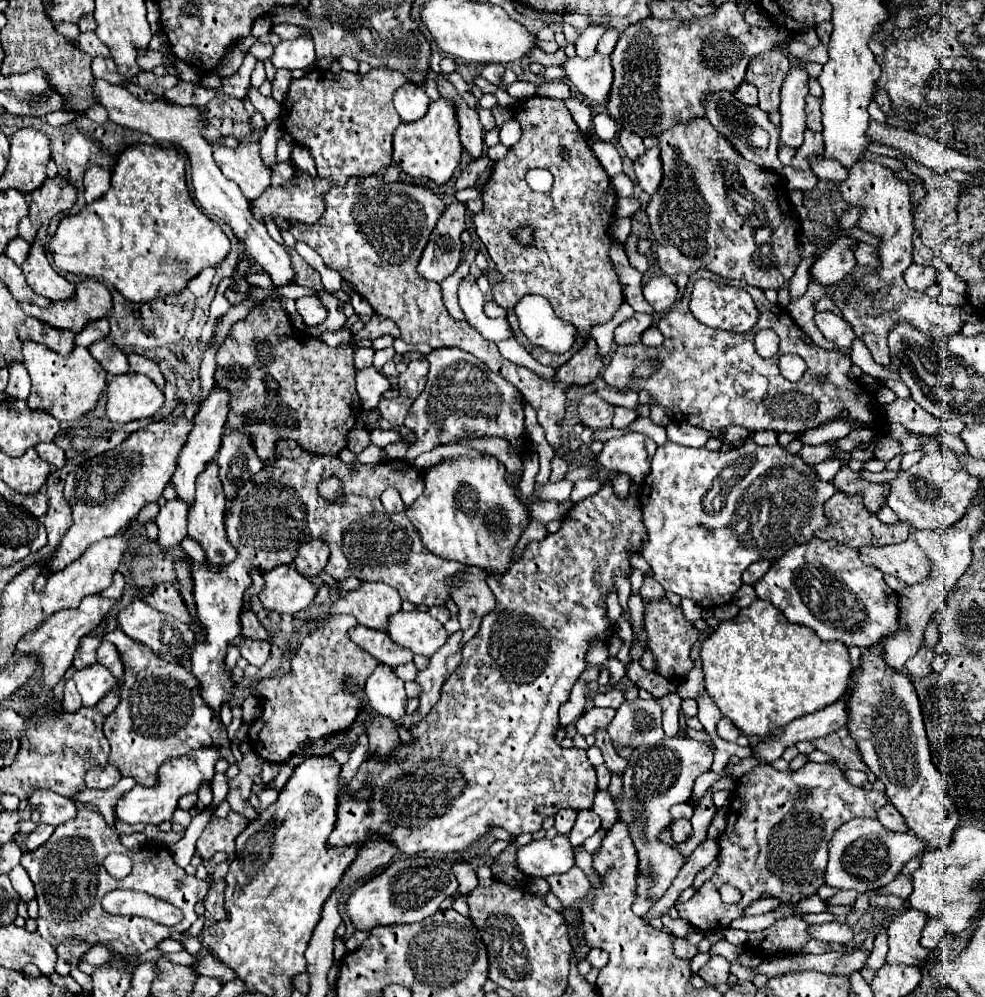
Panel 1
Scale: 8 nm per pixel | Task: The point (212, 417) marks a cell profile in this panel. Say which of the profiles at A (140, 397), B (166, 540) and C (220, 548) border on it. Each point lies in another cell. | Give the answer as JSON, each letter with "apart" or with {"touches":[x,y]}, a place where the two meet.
{"A":"apart","B":{"touches":[183,501]},"C":{"touches":[196,481]}}

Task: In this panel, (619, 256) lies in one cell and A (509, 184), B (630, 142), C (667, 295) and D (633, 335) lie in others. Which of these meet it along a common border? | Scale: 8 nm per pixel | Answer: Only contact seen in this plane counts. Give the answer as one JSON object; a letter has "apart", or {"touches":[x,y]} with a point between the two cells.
{"A":{"touches":[616,271]},"B":"apart","C":{"touches":[646,299]},"D":{"touches":[643,313]}}

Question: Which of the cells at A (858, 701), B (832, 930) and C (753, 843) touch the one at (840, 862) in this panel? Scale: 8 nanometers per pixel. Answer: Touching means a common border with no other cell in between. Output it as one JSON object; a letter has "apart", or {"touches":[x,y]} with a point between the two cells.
{"A":{"touches":[919,839]},"B":"apart","C":{"touches":[831,838]}}

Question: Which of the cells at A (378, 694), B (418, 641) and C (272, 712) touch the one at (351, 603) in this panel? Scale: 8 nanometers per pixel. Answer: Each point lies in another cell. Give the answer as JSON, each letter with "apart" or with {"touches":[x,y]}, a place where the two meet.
{"A":"apart","B":{"touches":[389,616]},"C":{"touches":[346,614]}}

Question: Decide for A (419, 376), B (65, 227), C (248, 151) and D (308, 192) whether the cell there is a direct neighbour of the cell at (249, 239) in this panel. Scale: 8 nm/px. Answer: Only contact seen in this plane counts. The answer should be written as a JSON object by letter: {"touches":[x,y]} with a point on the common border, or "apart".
{"A":"apart","B":{"touches":[204,211]},"C":{"touches":[229,178]},"D":{"touches":[253,214]}}

